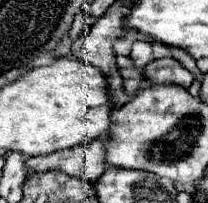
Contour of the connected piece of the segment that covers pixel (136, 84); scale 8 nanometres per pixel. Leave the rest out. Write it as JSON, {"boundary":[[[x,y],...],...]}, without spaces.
{"boundary":[[[117,57],[117,67],[119,67],[119,73],[123,77],[123,89],[129,95],[135,95],[141,89],[141,85],[145,85],[141,71],[131,65],[129,57]]]}

